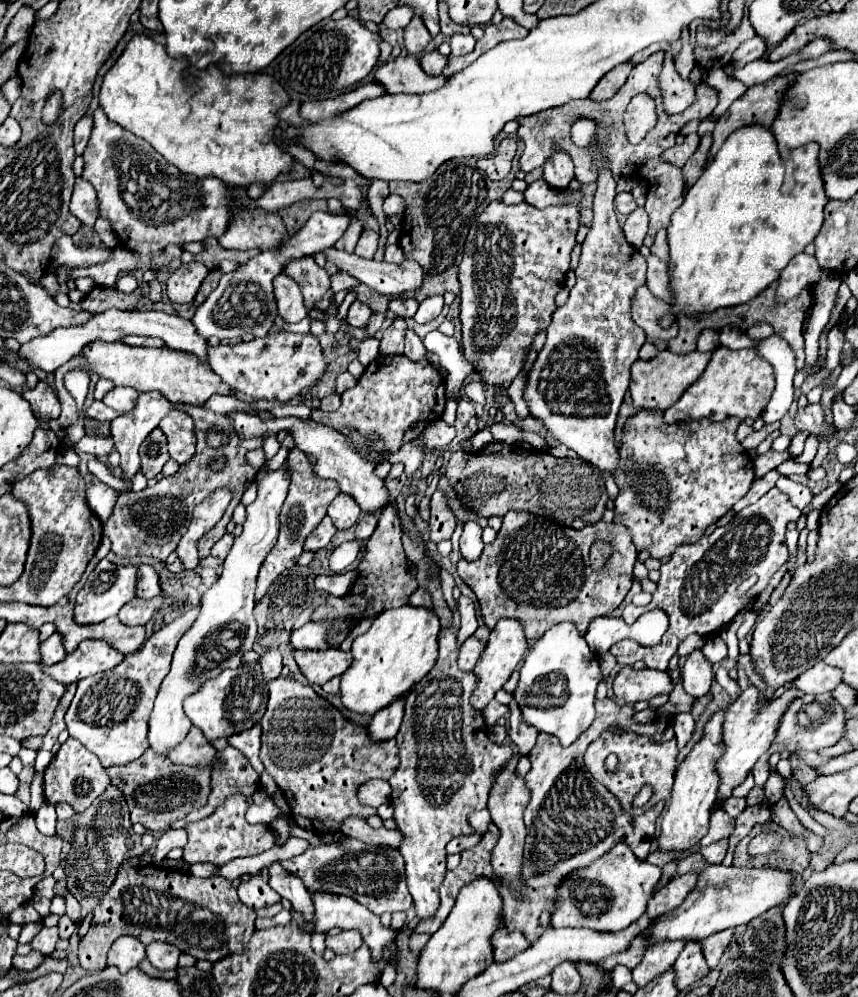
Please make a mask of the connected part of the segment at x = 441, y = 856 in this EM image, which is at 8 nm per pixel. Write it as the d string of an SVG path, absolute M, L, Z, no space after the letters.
M454 627L440 631L440 655L434 669L406 695L406 713L402 727L396 735L400 749L400 767L394 777L388 781L392 785L392 807L398 829L404 833L404 845L400 845L400 853L406 861L406 881L410 895L414 899L414 907L420 919L432 919L440 907L438 887L446 875L446 843L458 835L474 833L468 823L468 815L488 805L488 793L494 785L496 775L502 767L512 759L512 749L496 745L486 735L486 723L482 711L476 711L470 705L472 691L476 689L476 675L466 673L456 665L456 631Z

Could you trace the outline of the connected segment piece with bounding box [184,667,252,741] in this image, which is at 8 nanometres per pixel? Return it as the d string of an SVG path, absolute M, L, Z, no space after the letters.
M240 667L226 669L224 673L220 673L220 677L206 681L198 693L190 695L184 701L186 717L192 721L194 727L202 729L202 733L208 741L214 741L218 737L230 737L230 735L236 735L236 733L252 727L252 721L232 721L232 717L228 717L228 713L232 713L232 705L228 705L228 697L232 697L232 685L236 685L236 681L240 681L240 677L248 677L248 669L240 669Z

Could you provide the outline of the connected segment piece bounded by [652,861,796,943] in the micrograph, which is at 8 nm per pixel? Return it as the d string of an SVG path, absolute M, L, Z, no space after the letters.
M702 863L698 869L698 883L688 893L684 903L674 909L672 913L666 913L660 917L652 931L652 943L660 939L704 939L718 931L744 925L758 915L766 913L768 909L782 905L788 901L788 897L794 895L792 885L796 873L790 869L778 869L778 867L724 867L722 863Z

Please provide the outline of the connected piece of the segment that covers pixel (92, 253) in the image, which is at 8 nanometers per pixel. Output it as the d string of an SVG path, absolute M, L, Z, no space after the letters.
M63 235L52 247L52 261L54 265L62 267L90 267L96 263L104 263L114 255L114 249L108 247L74 247L72 237Z

